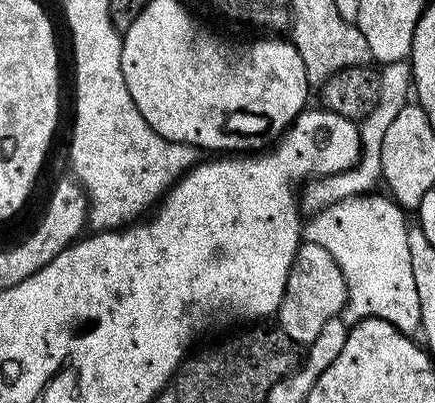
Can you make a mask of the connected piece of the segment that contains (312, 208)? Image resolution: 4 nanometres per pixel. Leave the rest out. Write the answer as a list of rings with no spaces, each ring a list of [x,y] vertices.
[[[407,60],[383,64],[379,74],[380,97],[378,97],[378,103],[359,124],[363,144],[359,160],[343,173],[311,177],[302,183],[297,196],[301,214],[311,217],[342,199],[365,196],[377,188],[376,183],[381,182],[383,169],[381,152],[383,151],[385,132],[388,131],[389,124],[396,119],[397,115],[400,115],[400,111],[408,104],[412,93],[413,77],[411,64]]]

